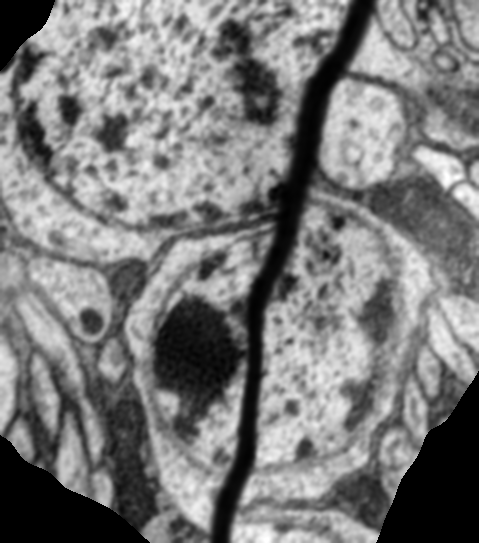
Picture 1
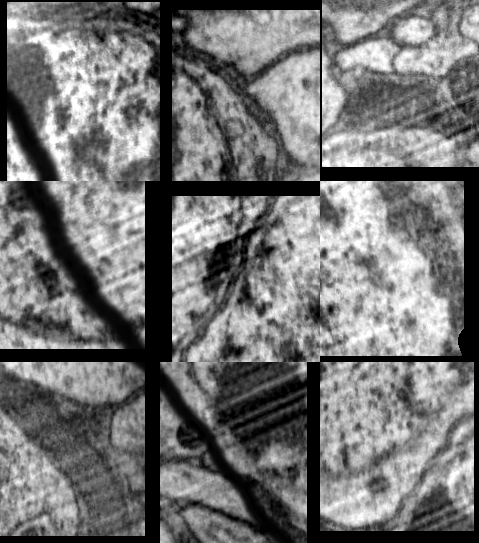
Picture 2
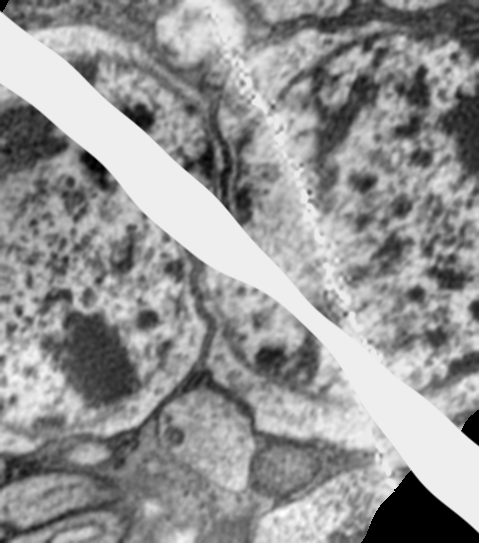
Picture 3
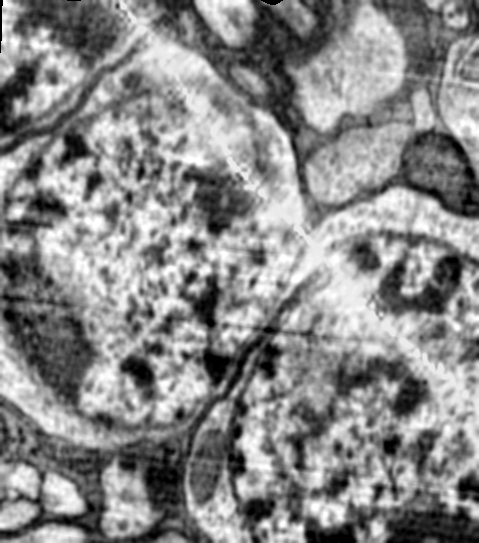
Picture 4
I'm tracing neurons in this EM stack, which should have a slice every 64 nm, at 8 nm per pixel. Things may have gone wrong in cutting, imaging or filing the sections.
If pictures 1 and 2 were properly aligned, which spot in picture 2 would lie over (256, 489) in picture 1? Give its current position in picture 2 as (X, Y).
(444, 424)

